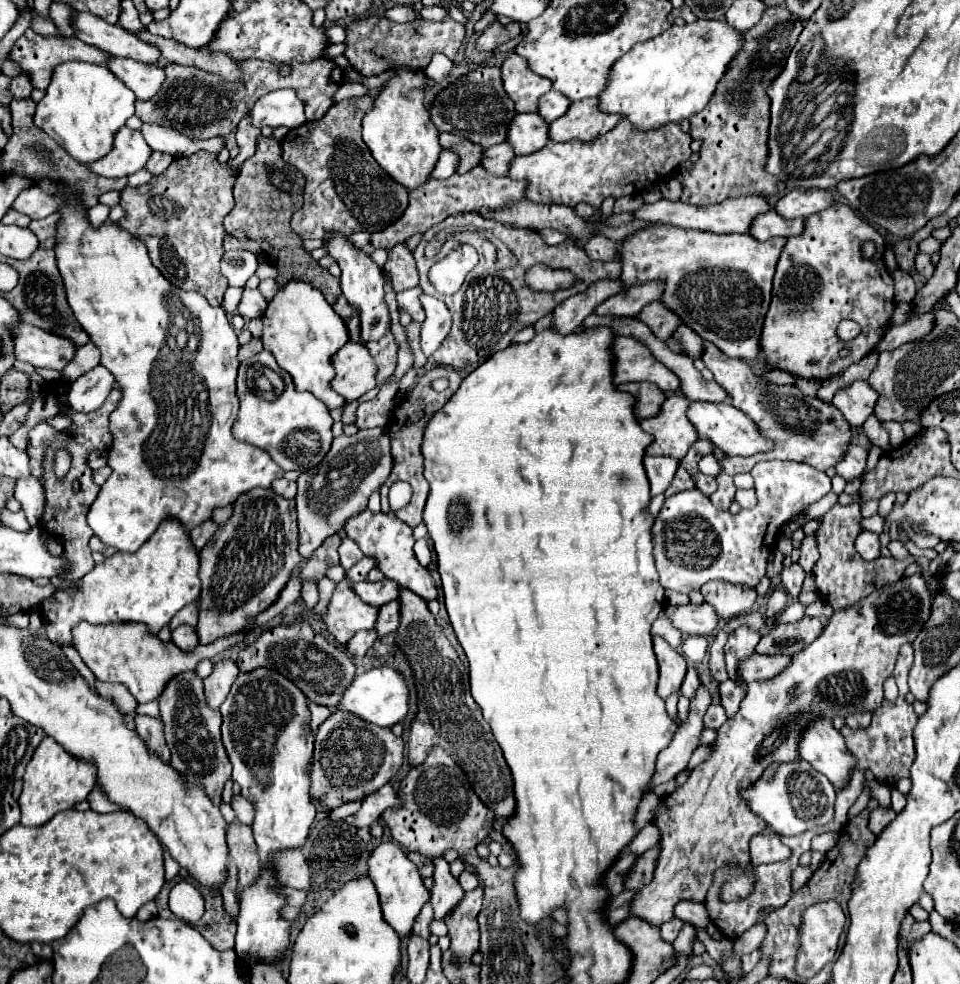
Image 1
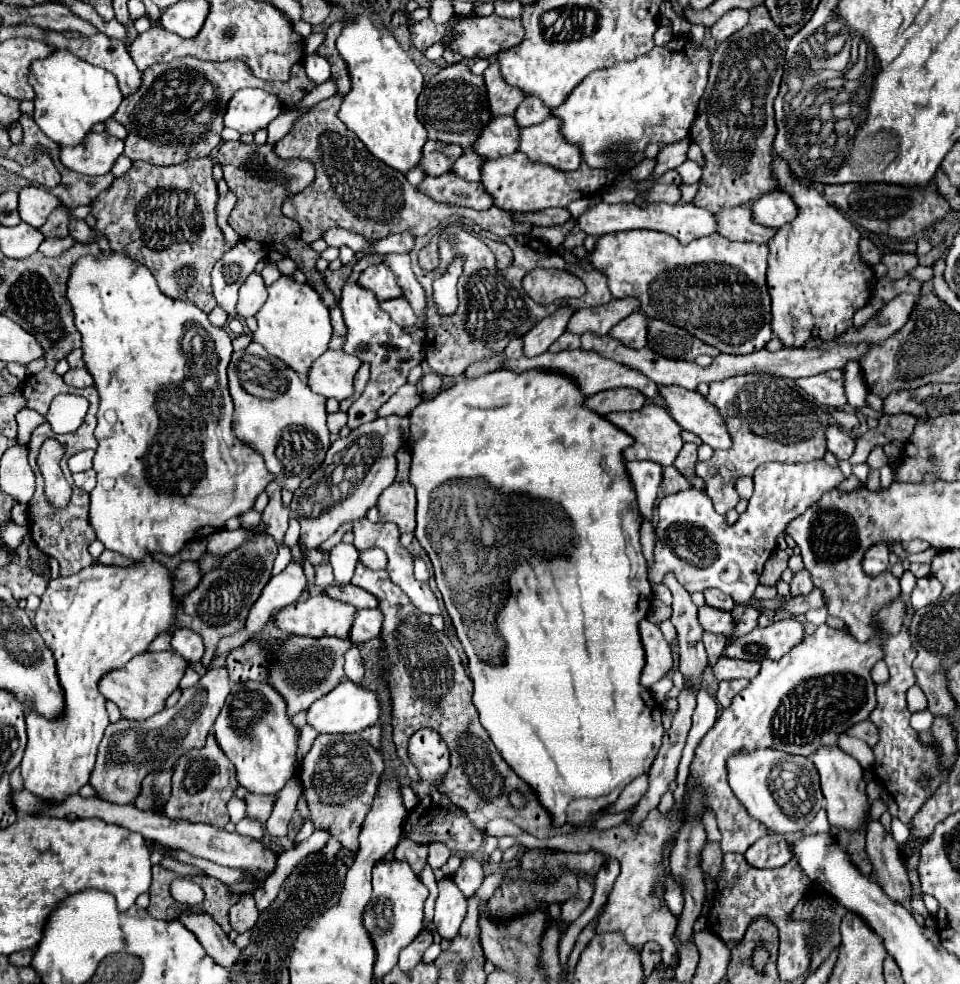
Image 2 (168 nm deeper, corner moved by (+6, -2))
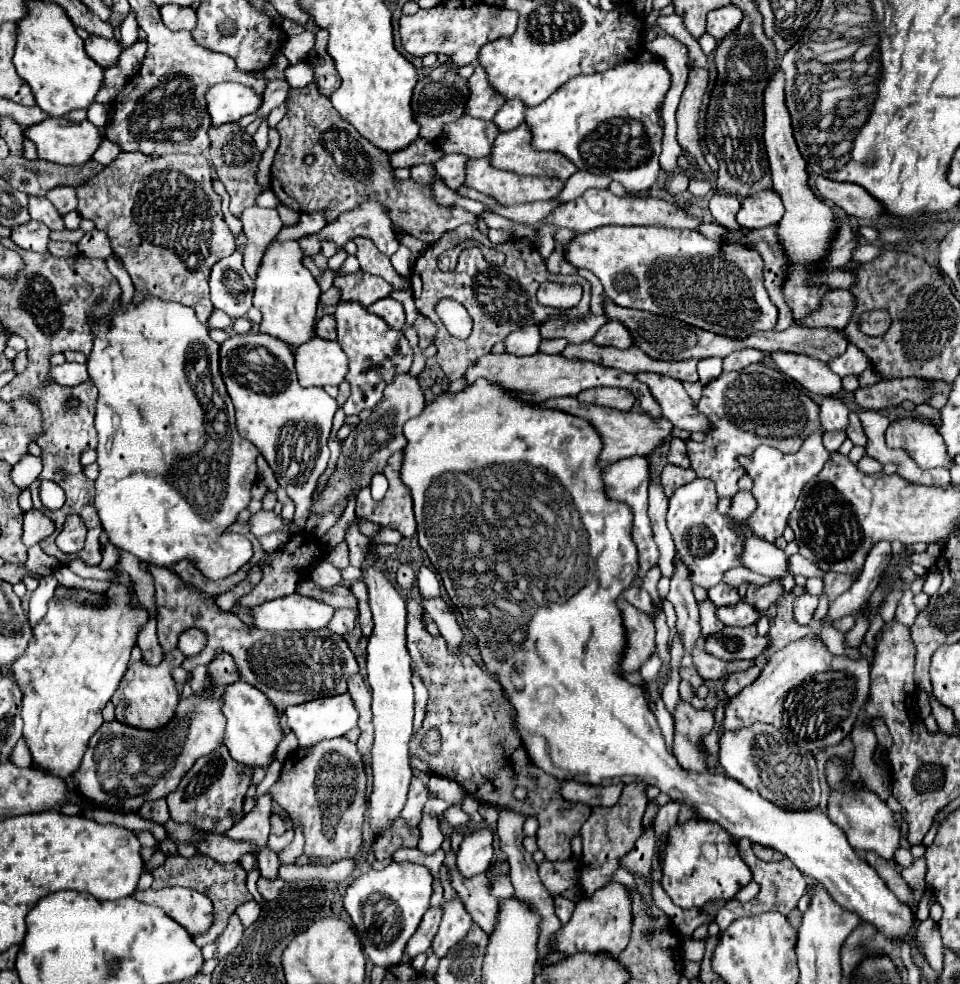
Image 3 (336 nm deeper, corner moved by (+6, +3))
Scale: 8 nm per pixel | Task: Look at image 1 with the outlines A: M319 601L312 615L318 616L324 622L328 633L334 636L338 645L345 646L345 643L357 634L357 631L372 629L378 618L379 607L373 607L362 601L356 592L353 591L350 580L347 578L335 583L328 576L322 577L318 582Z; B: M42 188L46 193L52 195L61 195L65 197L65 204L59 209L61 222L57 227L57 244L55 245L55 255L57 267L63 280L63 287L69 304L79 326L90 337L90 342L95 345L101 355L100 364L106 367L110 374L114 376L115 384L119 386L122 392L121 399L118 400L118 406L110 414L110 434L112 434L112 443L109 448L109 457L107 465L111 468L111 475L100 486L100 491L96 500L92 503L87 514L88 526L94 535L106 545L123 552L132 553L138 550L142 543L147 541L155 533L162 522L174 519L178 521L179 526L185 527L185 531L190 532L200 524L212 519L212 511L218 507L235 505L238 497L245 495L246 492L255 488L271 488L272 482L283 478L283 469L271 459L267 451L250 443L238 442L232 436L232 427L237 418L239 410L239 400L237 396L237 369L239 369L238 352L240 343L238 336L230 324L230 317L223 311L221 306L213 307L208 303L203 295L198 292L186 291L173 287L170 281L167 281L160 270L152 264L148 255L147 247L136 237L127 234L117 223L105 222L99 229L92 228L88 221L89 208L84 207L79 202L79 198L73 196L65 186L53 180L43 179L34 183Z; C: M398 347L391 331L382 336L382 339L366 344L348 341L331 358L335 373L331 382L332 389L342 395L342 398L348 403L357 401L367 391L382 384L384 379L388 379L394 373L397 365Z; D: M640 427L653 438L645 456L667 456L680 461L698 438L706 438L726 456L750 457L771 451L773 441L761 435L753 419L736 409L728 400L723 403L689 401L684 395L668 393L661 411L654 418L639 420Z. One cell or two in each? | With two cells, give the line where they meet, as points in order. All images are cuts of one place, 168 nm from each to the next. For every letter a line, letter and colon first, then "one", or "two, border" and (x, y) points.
A: two, border (336, 584), (320, 615), (321, 617)
B: one
C: two, border (366, 344), (367, 351), (376, 367), (375, 379), (378, 384)
D: two, border (691, 401), (687, 407), (686, 415), (699, 437)

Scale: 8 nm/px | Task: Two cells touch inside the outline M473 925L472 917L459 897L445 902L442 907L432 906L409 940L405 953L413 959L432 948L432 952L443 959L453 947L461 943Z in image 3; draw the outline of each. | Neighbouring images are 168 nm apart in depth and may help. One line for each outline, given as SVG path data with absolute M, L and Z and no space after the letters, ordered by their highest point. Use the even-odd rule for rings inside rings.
M459 897L445 902L441 908L442 921L432 940L431 948L438 958L443 959L453 947L461 943L474 923Z
M432 906L427 910L419 928L412 935L405 948L405 953L409 955L410 959L420 955L420 953L426 953L426 950L431 948L432 940L436 936L442 916L443 908L440 906Z

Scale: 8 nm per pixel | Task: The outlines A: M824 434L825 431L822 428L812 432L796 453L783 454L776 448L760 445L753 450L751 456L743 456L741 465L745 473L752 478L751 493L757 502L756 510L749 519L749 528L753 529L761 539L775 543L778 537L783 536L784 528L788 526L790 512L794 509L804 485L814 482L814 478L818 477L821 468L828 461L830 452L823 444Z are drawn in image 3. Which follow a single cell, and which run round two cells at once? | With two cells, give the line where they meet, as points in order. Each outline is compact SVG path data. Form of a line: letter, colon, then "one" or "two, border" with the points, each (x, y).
A: one

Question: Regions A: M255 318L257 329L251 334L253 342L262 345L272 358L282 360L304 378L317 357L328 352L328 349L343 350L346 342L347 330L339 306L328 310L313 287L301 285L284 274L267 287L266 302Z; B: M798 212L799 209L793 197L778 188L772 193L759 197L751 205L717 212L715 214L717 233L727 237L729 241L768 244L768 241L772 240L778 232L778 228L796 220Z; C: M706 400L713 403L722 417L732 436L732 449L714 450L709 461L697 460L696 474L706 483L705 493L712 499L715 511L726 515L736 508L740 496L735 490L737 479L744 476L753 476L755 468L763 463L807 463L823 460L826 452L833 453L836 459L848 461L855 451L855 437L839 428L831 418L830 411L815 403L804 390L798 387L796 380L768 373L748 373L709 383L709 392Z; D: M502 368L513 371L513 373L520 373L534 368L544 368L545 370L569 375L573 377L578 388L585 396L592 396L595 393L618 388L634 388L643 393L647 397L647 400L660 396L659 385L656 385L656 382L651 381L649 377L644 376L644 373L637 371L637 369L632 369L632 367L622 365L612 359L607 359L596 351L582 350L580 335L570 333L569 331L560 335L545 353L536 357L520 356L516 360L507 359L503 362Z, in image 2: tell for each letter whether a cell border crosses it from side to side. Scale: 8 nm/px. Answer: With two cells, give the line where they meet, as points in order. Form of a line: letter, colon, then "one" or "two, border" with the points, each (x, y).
A: two, border (329, 310), (328, 314), (332, 327), (332, 335), (328, 343), (329, 348)
B: two, border (750, 205), (751, 215), (758, 222), (777, 228)
C: two, border (832, 421), (825, 428), (827, 451)
D: two, border (580, 348), (564, 349), (558, 352), (548, 350)

